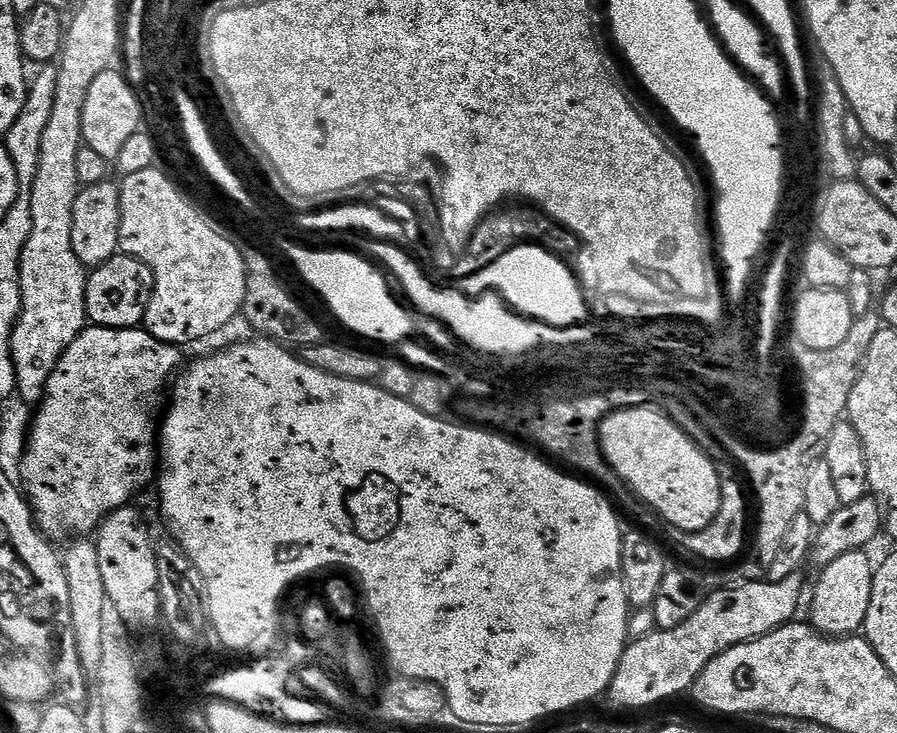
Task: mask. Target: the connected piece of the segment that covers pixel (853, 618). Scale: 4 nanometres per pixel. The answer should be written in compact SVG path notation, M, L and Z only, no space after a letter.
M845 550L835 556L825 568L819 569L820 577L816 580L816 589L811 589L812 617L810 623L825 636L839 638L859 633L864 627L866 610L870 610L870 590L874 560L864 552Z

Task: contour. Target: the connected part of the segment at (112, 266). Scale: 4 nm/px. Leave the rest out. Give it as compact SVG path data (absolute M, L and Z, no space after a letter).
M117 254L105 264L88 272L86 286L86 310L88 320L97 328L138 328L144 323L144 315L154 290L154 274L146 262L133 256Z

